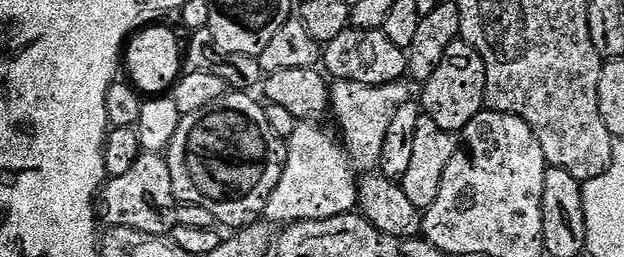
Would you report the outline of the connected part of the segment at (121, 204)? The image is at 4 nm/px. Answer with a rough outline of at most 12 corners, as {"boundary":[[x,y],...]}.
{"boundary":[[141,152],[99,194],[106,227],[172,235],[168,157]]}

